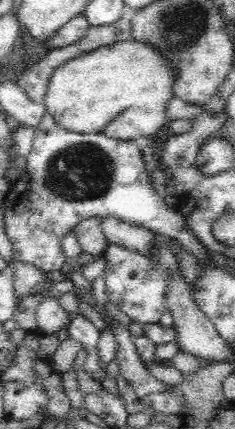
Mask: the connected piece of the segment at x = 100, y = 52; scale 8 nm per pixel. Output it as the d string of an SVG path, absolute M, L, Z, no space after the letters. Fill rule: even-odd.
M118 40L58 68L44 104L48 116L68 132L102 132L112 140L146 142L170 126L168 104L176 98L178 78L174 60L164 56L158 46L142 40Z

